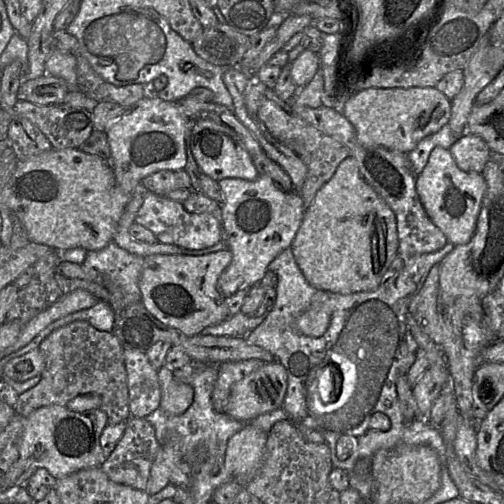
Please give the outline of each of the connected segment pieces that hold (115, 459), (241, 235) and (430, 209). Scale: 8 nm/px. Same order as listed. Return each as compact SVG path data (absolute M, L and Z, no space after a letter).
M130 417L126 421L123 436L111 454L103 461L101 468L108 478L116 483L145 491L148 486L150 469L161 448L153 426L144 418Z
M259 175L249 181L240 178L225 178L218 181L222 191L222 230L228 250L232 253L232 260L219 276L216 289L225 299L244 288L251 288L260 283L270 262L283 250L291 248L298 229L304 218L303 199L297 191L283 191L273 180L265 175Z
M435 147L426 166L416 177L416 192L431 221L451 244L458 246L471 240L486 192L486 183L481 174L462 171L448 149Z

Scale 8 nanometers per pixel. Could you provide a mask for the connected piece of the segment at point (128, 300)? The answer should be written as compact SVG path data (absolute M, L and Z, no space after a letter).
M112 241L101 250L88 251L82 263L85 270L95 270L101 274L102 284L87 282L87 285L79 287L92 293L99 301L109 303L115 313L120 312L128 305L141 300L139 281L144 263L144 257L129 253Z

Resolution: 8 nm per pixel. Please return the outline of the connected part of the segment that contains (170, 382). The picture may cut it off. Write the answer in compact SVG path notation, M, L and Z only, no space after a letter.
M165 365L157 370L157 374L161 388L160 407L169 415L183 414L193 402L193 387L178 380Z

